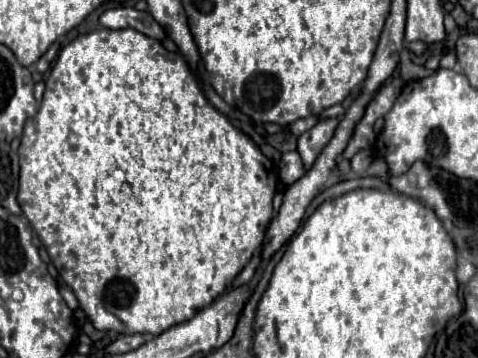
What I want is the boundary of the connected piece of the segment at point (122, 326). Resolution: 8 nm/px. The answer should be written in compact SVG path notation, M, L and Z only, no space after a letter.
M99 29L77 37L59 53L57 63L47 79L39 113L25 123L19 147L19 163L21 173L17 203L43 241L63 283L73 289L81 309L89 315L93 327L101 331L117 331L123 335L161 335L169 327L189 321L199 309L215 301L243 271L247 265L247 255L251 259L253 253L261 247L265 229L273 217L273 195L277 187L275 165L261 153L251 137L235 129L205 99L201 87L197 85L185 59L179 53L167 51L159 41L137 33L135 29Z

